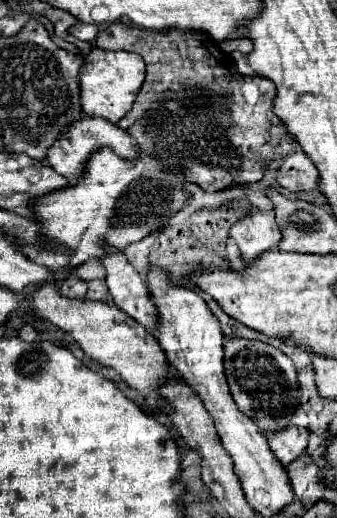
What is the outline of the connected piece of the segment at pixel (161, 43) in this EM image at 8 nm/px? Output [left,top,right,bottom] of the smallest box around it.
[96,22,296,192]

